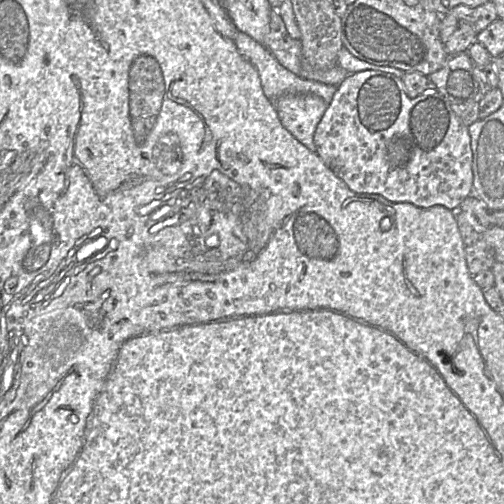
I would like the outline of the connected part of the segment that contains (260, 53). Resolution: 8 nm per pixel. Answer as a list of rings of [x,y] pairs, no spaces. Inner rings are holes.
[[[239,32],[234,40],[239,52],[256,68],[266,97],[276,103],[286,94],[315,94],[330,104],[338,86],[300,78],[282,66],[273,54],[250,36]]]

